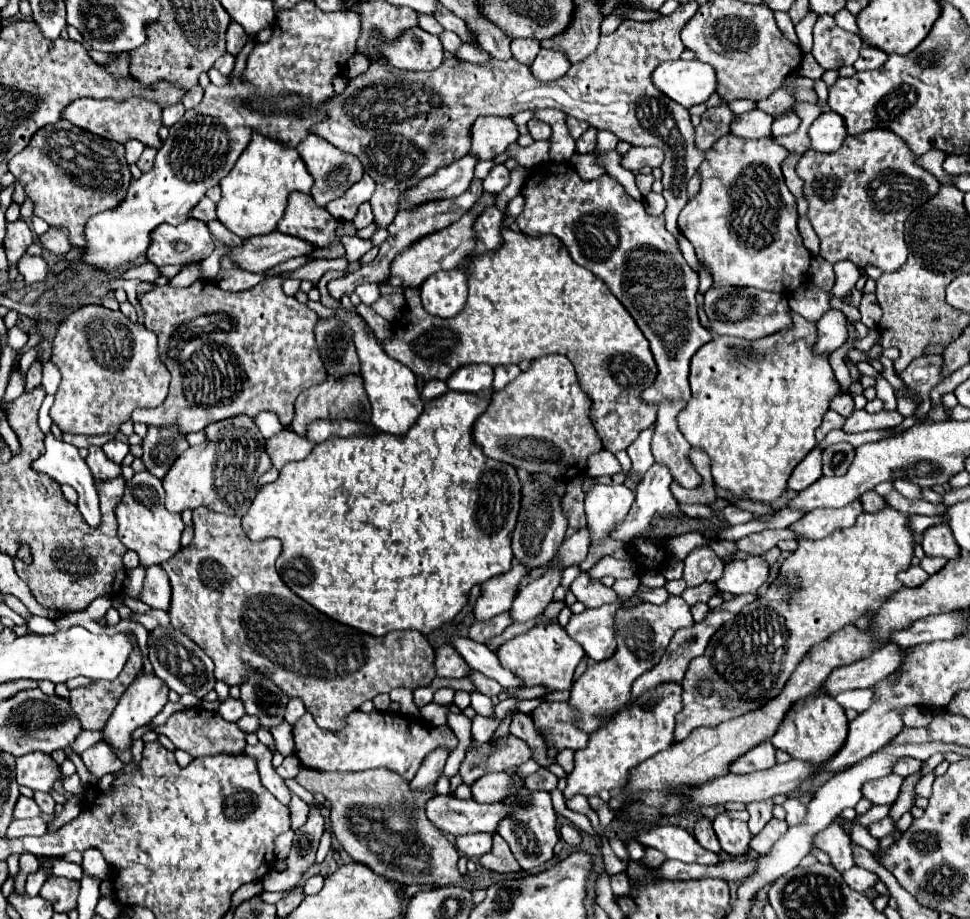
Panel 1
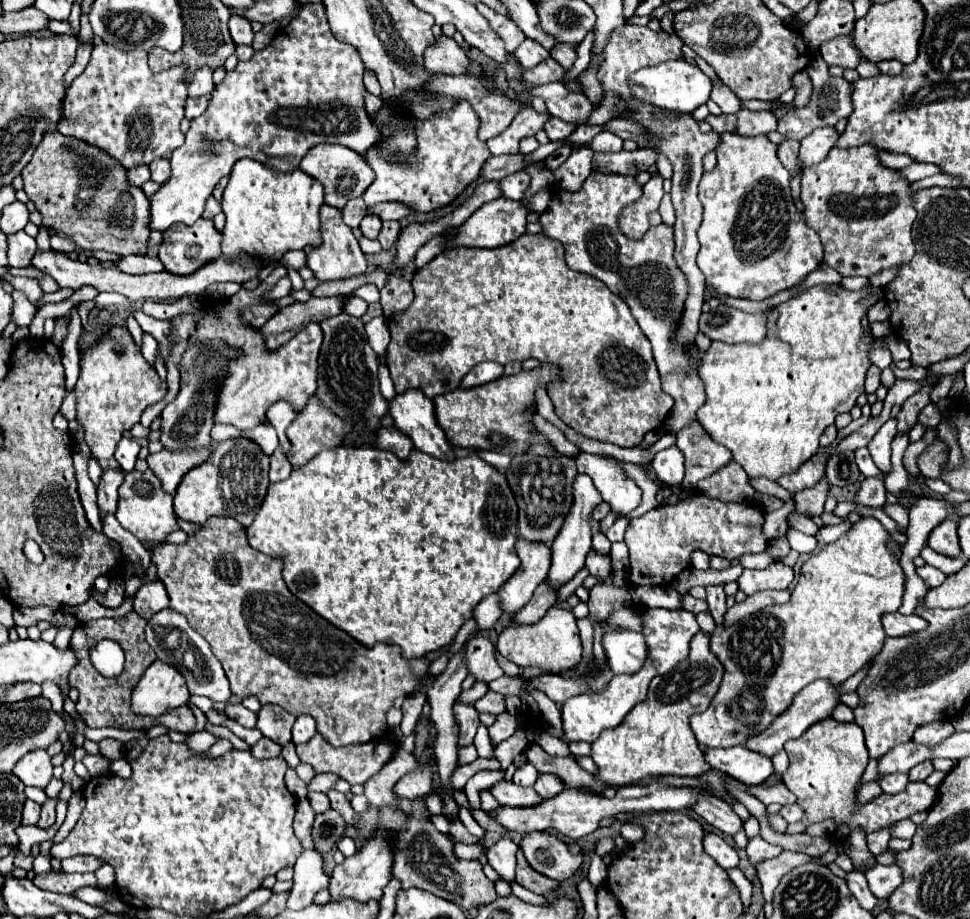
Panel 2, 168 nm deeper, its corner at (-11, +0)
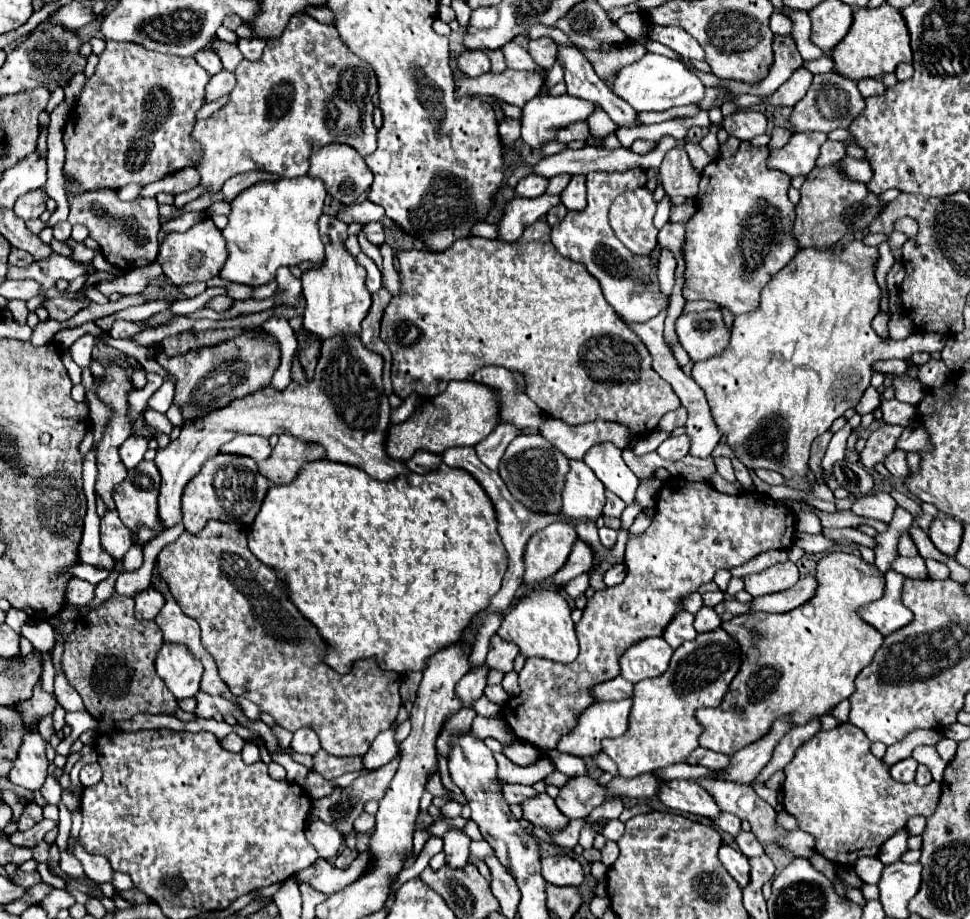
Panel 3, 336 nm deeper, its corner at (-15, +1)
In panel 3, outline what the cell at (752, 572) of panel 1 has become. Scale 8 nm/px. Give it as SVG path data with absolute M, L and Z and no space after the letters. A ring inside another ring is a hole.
M786 561L786 563L772 565L762 573L744 577L744 583L746 583L744 589L752 597L760 597L766 593L778 593L778 591L790 589L794 587L796 581L798 581L798 567L792 561Z

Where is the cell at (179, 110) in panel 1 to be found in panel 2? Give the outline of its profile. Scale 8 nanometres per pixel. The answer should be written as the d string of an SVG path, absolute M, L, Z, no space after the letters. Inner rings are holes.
M206 94L206 96L200 96L200 98L188 98L186 102L186 118L196 118L200 116L206 108L208 108L208 100L210 100L212 94Z

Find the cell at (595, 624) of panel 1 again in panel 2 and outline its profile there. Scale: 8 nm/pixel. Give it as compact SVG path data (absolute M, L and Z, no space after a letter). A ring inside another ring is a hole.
M606 632L604 634L604 652L608 666L614 674L636 674L646 658L648 658L648 646L640 632Z

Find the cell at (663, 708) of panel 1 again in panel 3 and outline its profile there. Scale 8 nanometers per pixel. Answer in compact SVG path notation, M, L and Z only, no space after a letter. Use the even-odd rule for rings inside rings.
M714 629L708 633L698 633L696 639L684 641L672 655L670 667L658 675L644 679L634 685L634 713L630 715L630 725L622 737L602 739L602 751L618 765L618 773L622 777L636 777L644 771L656 771L670 767L674 763L684 763L688 755L698 747L698 737L702 727L698 725L694 711L700 707L718 707L728 691L730 681L740 669L740 645L722 629Z

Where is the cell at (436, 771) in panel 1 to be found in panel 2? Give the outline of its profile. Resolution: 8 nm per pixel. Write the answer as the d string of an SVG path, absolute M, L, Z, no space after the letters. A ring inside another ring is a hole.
M456 702L454 704L454 714L458 720L458 728L460 728L460 738L458 738L458 746L468 746L474 740L476 728L480 726L478 720L478 712L472 704L464 704L464 702Z

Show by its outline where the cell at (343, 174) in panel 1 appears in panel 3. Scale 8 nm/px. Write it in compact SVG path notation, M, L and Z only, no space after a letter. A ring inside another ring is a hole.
M330 143L330 145L324 145L318 151L314 151L310 155L308 175L316 177L316 179L322 179L324 185L326 185L326 193L332 195L334 199L346 203L346 205L354 203L360 197L360 193L368 191L372 181L374 181L374 173L364 163L364 159L352 147L348 147L344 143Z

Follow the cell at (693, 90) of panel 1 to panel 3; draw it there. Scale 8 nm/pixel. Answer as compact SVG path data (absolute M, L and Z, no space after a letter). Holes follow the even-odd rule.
M646 53L640 61L626 65L618 73L618 79L614 81L612 93L622 97L636 111L666 111L672 107L700 103L704 99L706 85L688 67L684 67L684 63L668 59L664 55Z

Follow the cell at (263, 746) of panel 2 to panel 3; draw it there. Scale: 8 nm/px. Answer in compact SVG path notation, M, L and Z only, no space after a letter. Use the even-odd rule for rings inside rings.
M246 743L244 749L242 749L242 759L244 759L244 763L256 763L256 761L260 761L260 749L258 749L258 745Z

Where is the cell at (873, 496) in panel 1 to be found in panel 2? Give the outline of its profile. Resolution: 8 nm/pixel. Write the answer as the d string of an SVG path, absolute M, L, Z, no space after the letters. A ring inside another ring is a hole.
M886 504L884 506L884 510L886 510L886 514L898 524L898 528L904 532L906 528L908 528L908 510L904 508L904 506L900 506L900 504Z

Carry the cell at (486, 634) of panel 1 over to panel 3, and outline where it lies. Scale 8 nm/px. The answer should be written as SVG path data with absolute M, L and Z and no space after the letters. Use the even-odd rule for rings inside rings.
M578 539L578 541L574 543L574 549L572 549L568 561L566 561L564 567L554 575L554 587L564 589L564 585L566 585L570 579L574 579L574 577L578 577L578 575L584 575L584 573L590 573L590 571L594 569L592 559L594 559L592 549L588 549L588 545L584 545L584 541Z

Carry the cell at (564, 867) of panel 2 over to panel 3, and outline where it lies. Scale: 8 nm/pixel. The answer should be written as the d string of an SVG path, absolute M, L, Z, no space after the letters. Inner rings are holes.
M550 855L546 859L540 859L542 865L542 877L552 883L552 885L580 885L584 881L584 869L580 865L580 861L562 855Z

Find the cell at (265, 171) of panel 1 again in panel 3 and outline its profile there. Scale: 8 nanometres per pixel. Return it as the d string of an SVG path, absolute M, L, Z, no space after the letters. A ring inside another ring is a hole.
M308 175L280 181L260 181L244 189L230 203L232 211L228 225L222 231L228 245L228 259L220 277L258 287L274 279L280 265L290 267L302 261L320 263L324 259L324 243L318 235L318 217L322 215L324 199L324 183Z

